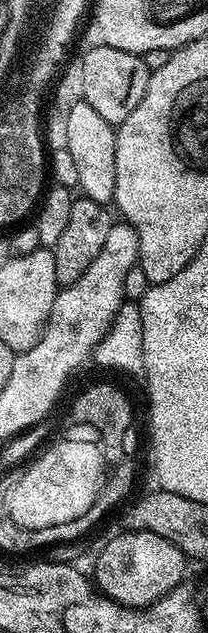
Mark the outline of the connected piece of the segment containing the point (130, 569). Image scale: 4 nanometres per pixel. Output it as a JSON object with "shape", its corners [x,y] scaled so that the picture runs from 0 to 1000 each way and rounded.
{"shape":[[[601,836],[591,842],[548,845],[462,882],[457,924],[500,943],[538,945],[596,957],[668,961],[755,951],[889,918],[885,899],[913,894],[909,883],[856,866],[837,866],[817,853],[740,847],[740,840]]]}

